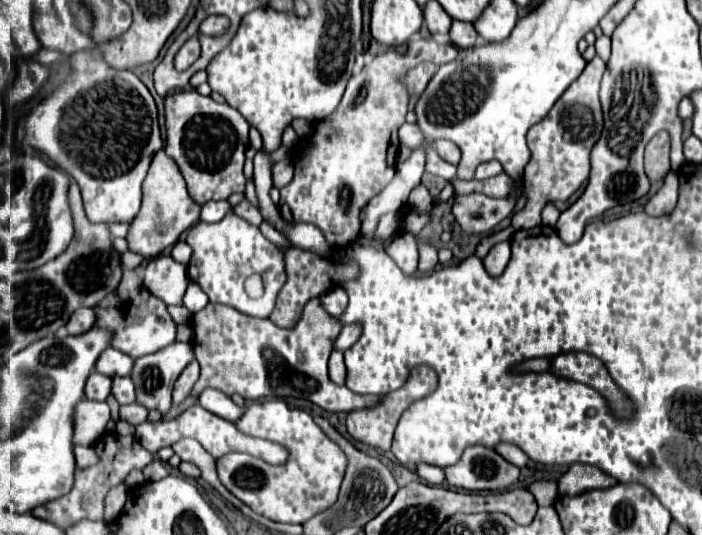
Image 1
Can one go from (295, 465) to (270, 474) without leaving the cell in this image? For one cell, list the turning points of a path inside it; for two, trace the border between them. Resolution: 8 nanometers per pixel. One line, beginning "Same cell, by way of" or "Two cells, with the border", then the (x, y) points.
Same cell, by way of (273, 481)

